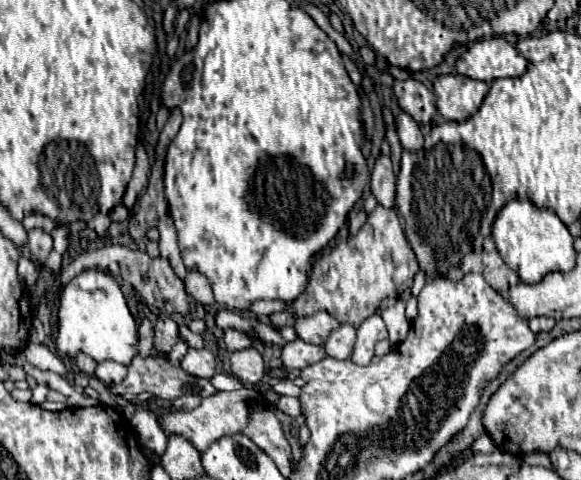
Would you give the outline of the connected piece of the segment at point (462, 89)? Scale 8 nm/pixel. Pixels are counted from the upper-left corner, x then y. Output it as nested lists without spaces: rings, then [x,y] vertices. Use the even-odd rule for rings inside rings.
[[[456,74],[440,76],[434,82],[438,112],[444,116],[444,120],[464,122],[478,112],[488,88],[490,86],[480,80],[468,80]]]

